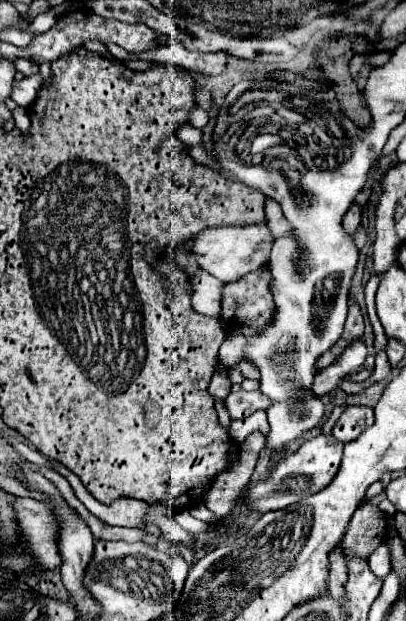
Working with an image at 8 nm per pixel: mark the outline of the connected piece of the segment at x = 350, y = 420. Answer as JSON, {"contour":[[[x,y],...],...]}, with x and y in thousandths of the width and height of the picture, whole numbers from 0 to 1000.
{"contour":[[[877,652],[852,655],[833,681],[823,684],[818,700],[842,713],[872,710],[892,694],[901,694],[916,684],[916,678],[921,678],[916,655],[877,655]]]}

